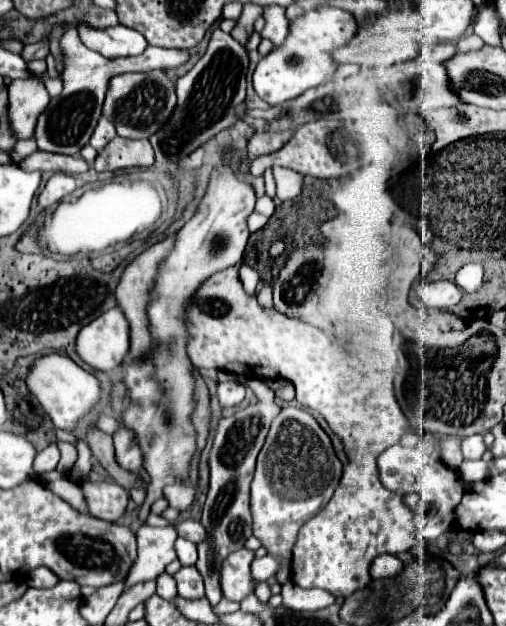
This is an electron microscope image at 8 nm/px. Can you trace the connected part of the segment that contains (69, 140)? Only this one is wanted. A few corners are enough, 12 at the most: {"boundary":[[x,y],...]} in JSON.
{"boundary":[[70,24],[64,90],[36,124],[38,150],[78,154],[120,72],[176,68],[188,50],[108,60]]}

